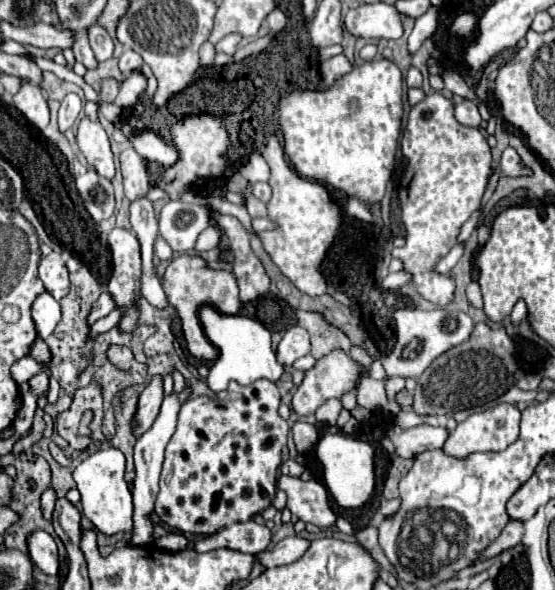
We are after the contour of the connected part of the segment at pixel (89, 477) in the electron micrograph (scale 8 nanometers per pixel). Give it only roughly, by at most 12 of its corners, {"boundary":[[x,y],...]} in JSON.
{"boundary":[[97,450],[73,472],[83,514],[107,536],[131,532],[125,456]]}

